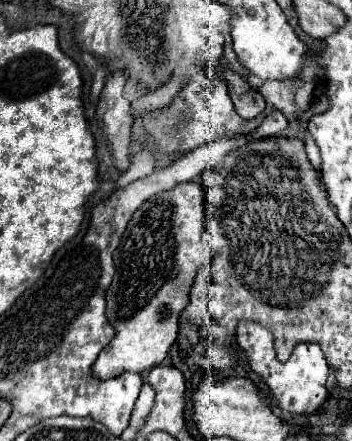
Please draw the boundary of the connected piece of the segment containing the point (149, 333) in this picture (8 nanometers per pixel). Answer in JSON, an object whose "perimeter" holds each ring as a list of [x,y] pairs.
{"perimeter":[[[184,182],[172,190],[160,192],[150,200],[146,200],[134,212],[134,218],[128,222],[122,242],[114,254],[116,274],[106,292],[106,316],[110,324],[116,328],[116,336],[100,352],[92,368],[96,378],[108,380],[120,376],[122,372],[144,374],[166,358],[168,348],[176,340],[178,318],[182,308],[188,304],[188,292],[194,284],[196,272],[210,260],[208,250],[212,248],[204,242],[204,228],[206,228],[206,198],[204,198],[204,186],[198,182]]]}

